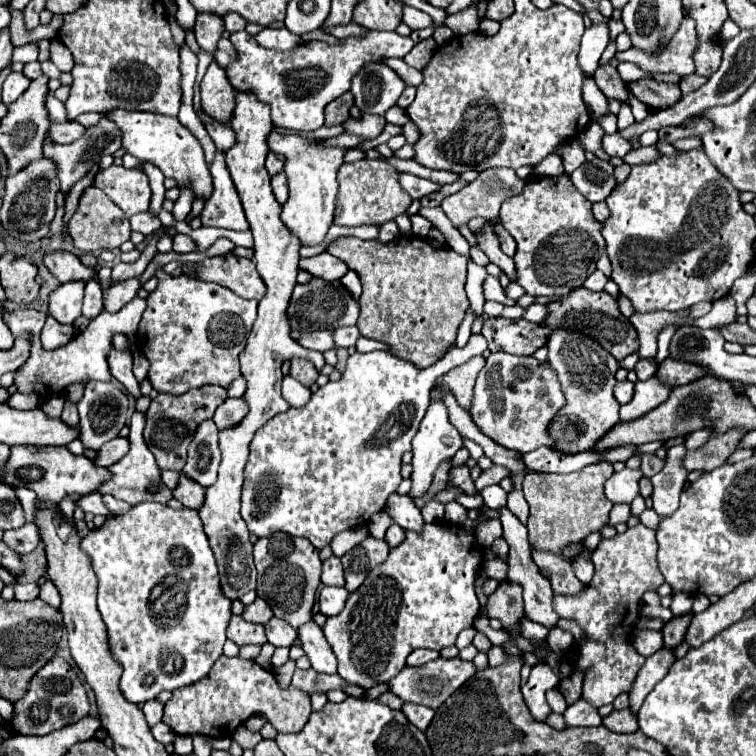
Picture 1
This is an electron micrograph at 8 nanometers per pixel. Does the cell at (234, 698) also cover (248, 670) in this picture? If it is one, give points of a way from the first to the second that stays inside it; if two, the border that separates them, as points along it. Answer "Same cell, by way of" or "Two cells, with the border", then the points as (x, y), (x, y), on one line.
Same cell, by way of (248, 685)

